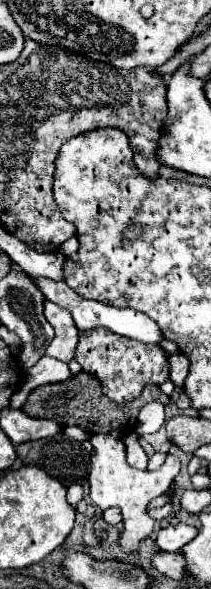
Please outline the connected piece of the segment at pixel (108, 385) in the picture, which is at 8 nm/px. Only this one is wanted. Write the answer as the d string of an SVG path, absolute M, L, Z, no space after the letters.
M105 327L93 329L89 333L81 333L79 345L75 349L75 359L81 363L83 371L93 373L101 381L103 393L115 403L129 403L141 395L145 385L151 385L151 383L161 385L169 379L167 355L159 345L139 343L133 339L115 335Z

